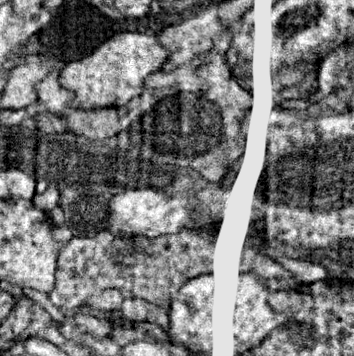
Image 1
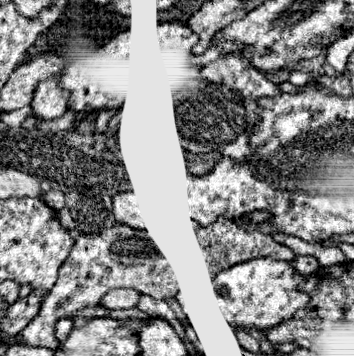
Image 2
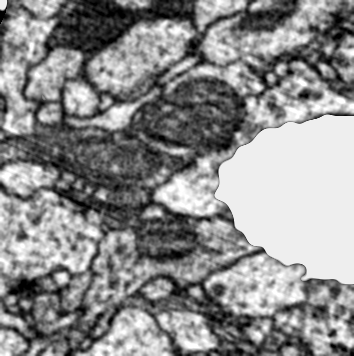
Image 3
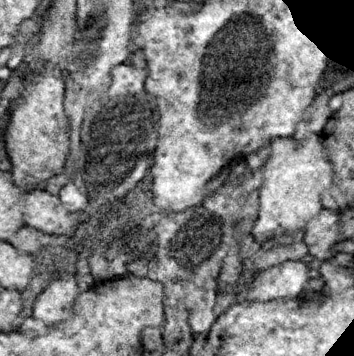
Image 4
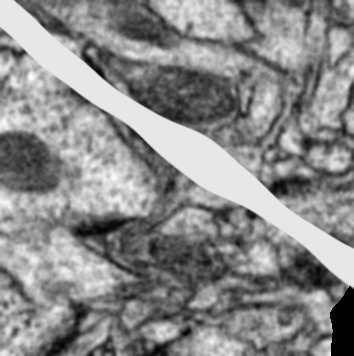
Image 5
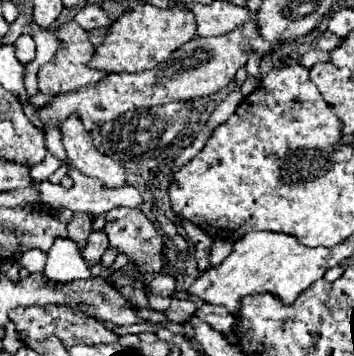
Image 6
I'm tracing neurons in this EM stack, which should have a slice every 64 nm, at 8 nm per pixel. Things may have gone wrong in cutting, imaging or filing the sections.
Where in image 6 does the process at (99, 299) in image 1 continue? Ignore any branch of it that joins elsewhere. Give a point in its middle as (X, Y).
(163, 285)

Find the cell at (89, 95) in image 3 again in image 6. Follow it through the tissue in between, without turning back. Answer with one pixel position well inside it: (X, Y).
(79, 147)

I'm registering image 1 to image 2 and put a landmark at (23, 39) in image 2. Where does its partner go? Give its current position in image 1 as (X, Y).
(17, 41)

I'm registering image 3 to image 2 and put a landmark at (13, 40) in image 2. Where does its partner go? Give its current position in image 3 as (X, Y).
(23, 39)

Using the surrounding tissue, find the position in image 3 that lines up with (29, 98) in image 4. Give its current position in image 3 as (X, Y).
(160, 20)

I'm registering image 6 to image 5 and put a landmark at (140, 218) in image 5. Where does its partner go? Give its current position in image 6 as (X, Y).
(174, 219)

